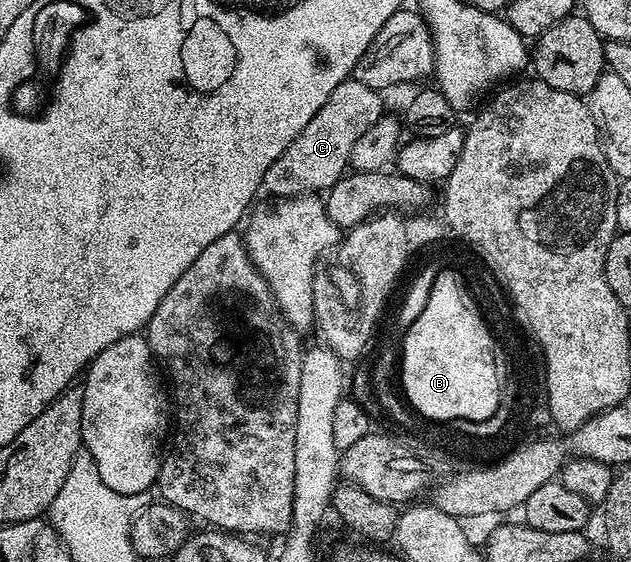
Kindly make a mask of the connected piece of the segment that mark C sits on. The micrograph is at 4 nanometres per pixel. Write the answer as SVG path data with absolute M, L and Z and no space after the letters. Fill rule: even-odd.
M351 78L343 80L334 90L334 94L330 94L330 98L322 106L322 110L318 110L318 114L314 114L314 118L310 118L306 130L302 130L302 134L298 134L298 138L294 138L294 142L290 142L290 146L286 146L286 150L282 150L278 162L274 162L274 166L270 166L270 170L266 170L263 191L269 192L269 197L283 198L320 194L335 186L341 176L349 171L348 159L354 150L354 142L358 142L358 138L362 138L362 134L366 134L366 130L370 126L374 126L374 122L378 122L380 116L385 115L384 100L380 96L383 95L377 89L362 86L362 82Z

